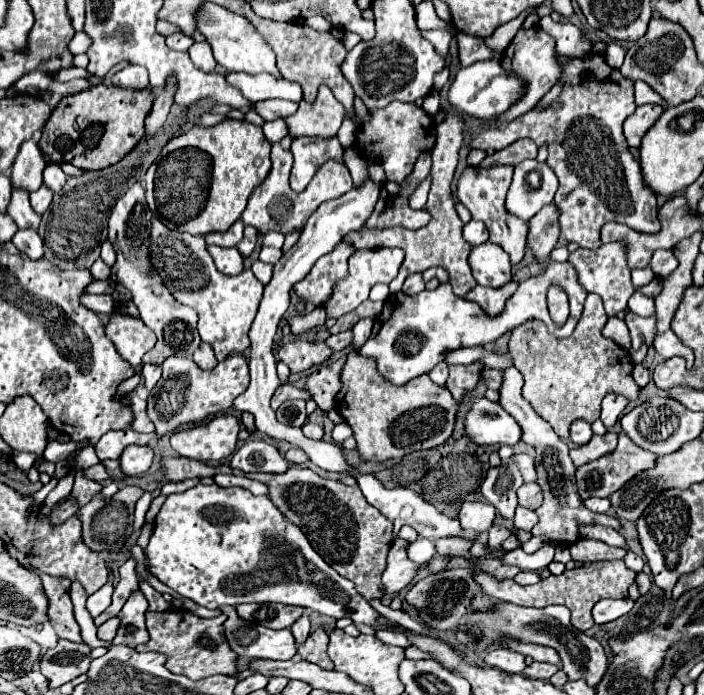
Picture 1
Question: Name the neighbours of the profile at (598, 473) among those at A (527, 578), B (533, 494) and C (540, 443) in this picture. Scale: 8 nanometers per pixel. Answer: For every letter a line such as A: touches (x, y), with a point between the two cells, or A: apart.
A: apart
B: apart
C: touches (576, 485)

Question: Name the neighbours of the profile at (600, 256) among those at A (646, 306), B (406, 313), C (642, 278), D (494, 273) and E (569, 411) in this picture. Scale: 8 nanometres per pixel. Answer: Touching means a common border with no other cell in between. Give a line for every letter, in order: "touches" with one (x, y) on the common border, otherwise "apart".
A: touches (630, 297)
B: touches (577, 276)
C: touches (631, 280)
D: apart
E: touches (601, 301)

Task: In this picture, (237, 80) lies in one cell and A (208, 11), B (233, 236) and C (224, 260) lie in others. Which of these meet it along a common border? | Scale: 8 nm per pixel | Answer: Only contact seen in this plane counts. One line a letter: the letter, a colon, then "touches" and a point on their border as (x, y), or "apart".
A: touches (254, 74)
B: apart
C: apart

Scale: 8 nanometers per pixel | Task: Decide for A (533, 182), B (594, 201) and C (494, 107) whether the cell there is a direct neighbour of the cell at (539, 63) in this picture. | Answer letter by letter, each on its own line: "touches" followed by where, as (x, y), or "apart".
A: apart
B: touches (520, 115)
C: touches (519, 79)

